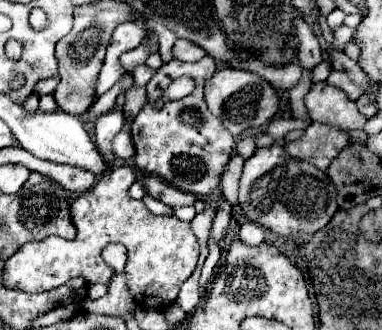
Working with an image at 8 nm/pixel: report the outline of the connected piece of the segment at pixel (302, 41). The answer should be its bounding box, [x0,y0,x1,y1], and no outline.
[295,16,323,70]

